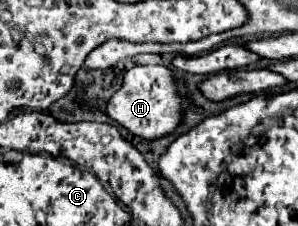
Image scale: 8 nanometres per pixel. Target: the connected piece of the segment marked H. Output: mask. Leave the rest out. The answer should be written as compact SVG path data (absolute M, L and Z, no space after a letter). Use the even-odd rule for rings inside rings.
M135 66L125 74L123 86L107 102L107 114L131 134L145 140L157 140L173 134L183 122L183 100L179 84L167 66Z

